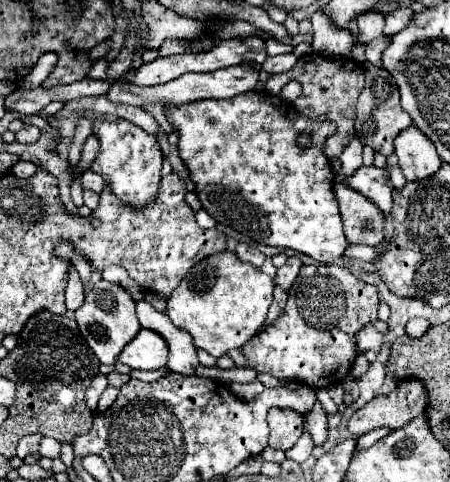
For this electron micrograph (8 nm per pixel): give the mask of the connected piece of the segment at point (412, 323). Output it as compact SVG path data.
M415 317L415 319L409 319L409 321L407 321L405 335L407 335L407 337L413 337L413 339L419 339L419 337L423 337L423 335L429 331L429 327L431 327L429 321Z

